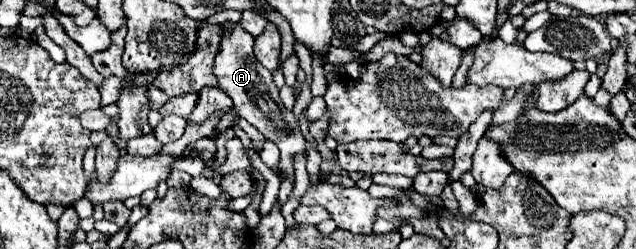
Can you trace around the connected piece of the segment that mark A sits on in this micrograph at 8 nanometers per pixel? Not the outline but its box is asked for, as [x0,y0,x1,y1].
[215,23,307,201]

